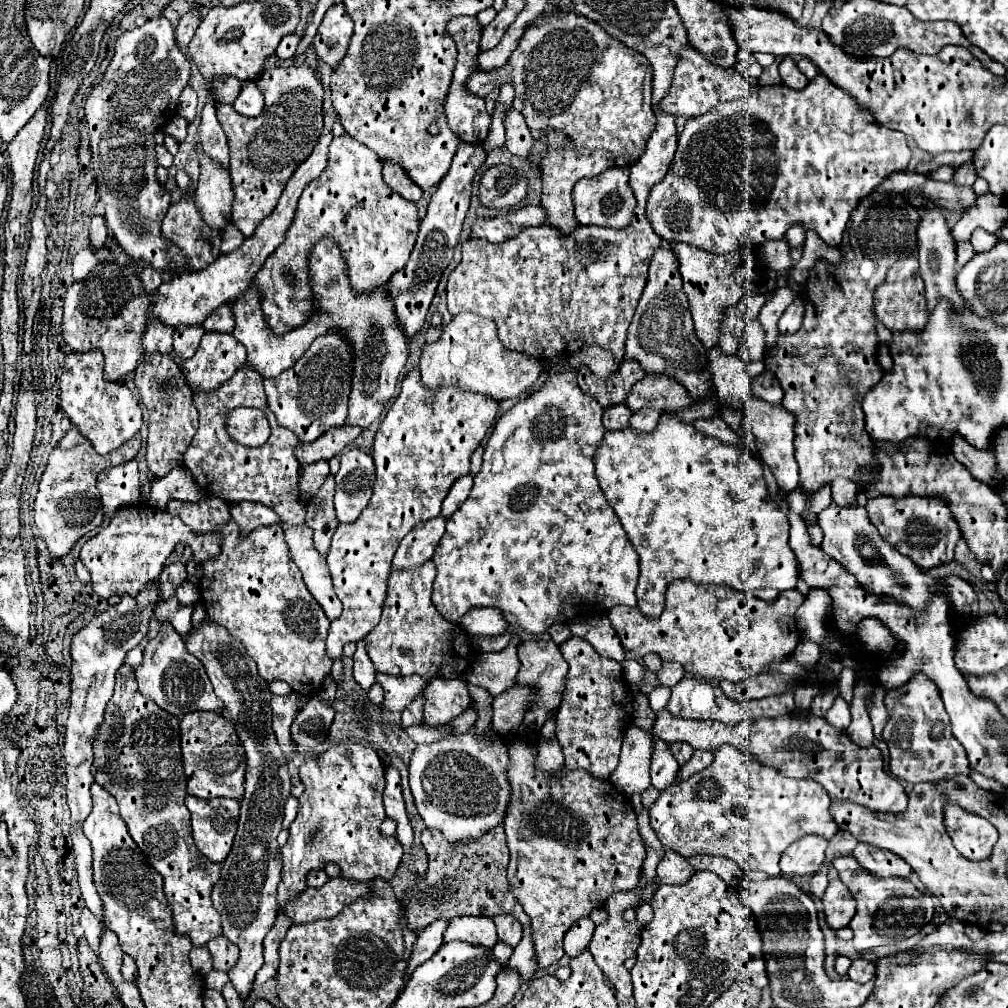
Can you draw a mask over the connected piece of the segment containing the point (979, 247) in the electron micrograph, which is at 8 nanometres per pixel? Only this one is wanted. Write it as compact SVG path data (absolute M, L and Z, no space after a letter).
M980 231L980 233L972 233L970 243L972 243L972 247L974 247L976 253L984 253L984 251L992 249L992 245L996 245L998 239L996 239L996 237L992 239L992 233L984 233L984 231Z

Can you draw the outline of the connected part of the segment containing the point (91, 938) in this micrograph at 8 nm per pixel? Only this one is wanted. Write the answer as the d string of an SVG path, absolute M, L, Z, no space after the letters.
M84 907L82 915L80 915L80 925L84 927L84 937L90 943L90 949L96 953L96 949L100 947L100 933L104 929L100 919L96 919L96 915L92 915L92 911Z

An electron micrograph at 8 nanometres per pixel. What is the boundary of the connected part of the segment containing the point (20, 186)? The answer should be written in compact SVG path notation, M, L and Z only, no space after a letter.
M42 105L32 121L20 129L20 133L8 143L10 169L12 169L12 197L16 201L28 201L28 193L32 193L32 175L36 165L36 153L40 149L46 125L46 107Z

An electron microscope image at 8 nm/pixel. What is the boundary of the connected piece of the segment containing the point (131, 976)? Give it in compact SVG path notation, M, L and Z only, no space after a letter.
M124 957L124 963L122 963L122 977L124 977L124 981L136 985L136 963L132 961L132 957Z

